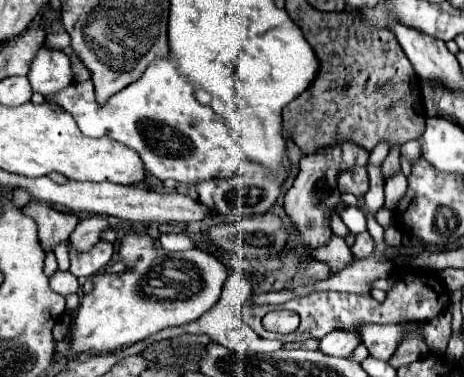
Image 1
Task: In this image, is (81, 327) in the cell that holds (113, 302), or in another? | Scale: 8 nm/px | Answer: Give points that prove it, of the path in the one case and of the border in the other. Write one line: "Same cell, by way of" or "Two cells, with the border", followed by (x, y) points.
Same cell, by way of (113, 311)

